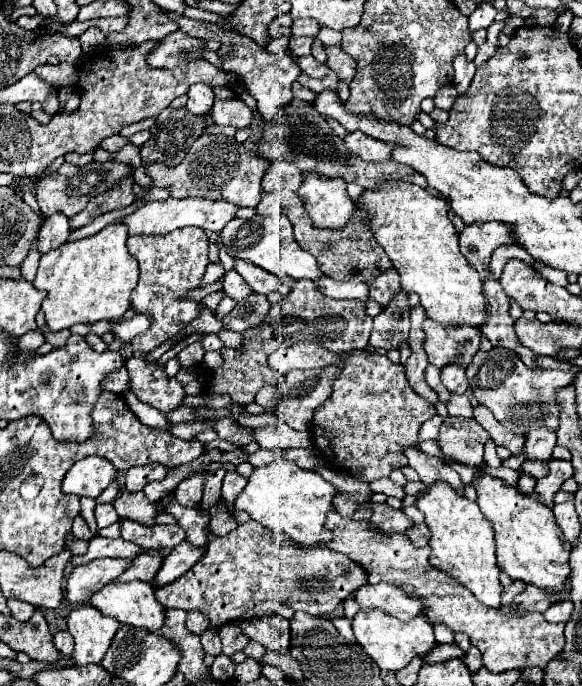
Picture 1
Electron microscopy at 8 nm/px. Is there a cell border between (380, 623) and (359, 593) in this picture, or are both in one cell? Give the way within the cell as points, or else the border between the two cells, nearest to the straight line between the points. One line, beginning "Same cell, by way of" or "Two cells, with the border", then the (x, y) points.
Two cells, with the border (360, 610), (380, 609), (401, 621), (412, 620), (417, 615), (423, 614)

